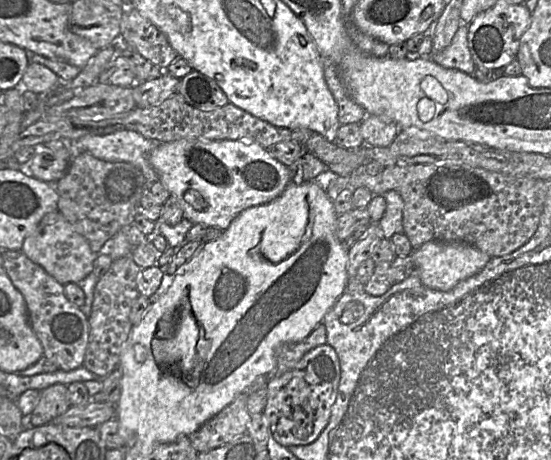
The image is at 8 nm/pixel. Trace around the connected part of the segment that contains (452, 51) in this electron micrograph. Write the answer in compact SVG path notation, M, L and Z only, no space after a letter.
M461 24L449 46L442 51L432 51L431 58L445 68L457 69L472 75L476 65L468 46L468 27L469 24Z

